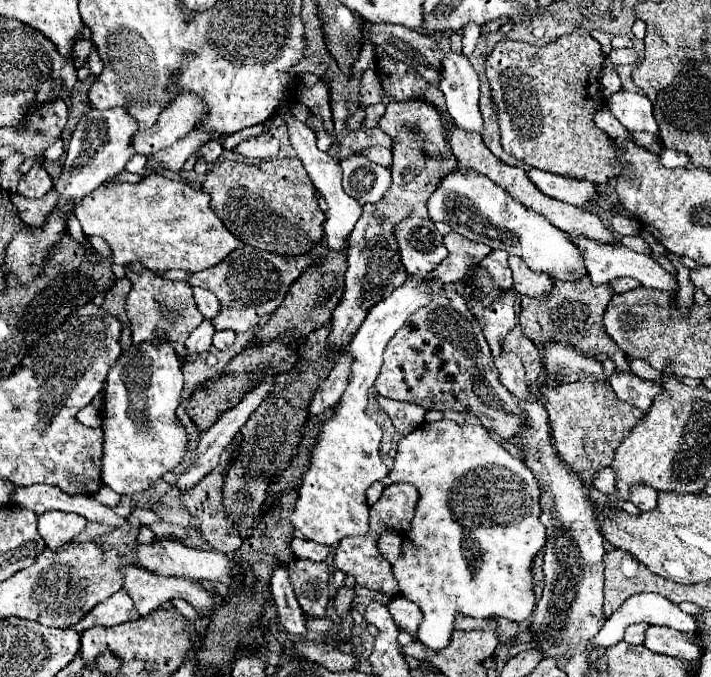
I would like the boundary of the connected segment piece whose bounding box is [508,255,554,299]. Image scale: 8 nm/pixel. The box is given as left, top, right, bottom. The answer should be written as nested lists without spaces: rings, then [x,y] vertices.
[[[512,255],[508,261],[510,261],[510,269],[514,273],[514,289],[520,295],[540,297],[540,299],[550,295],[550,291],[554,289],[552,279],[538,275],[538,273],[532,273],[532,269],[528,269],[528,265],[516,255]]]

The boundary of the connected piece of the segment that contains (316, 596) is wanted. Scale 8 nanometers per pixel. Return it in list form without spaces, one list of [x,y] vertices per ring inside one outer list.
[[[298,559],[290,565],[288,573],[302,611],[314,617],[324,617],[326,605],[330,601],[326,563]]]

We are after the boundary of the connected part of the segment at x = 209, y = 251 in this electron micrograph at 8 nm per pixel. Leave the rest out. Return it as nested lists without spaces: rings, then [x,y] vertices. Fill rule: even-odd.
[[[154,173],[140,183],[100,185],[88,197],[76,201],[74,205],[74,215],[78,217],[84,233],[102,237],[114,253],[114,263],[122,267],[140,261],[152,271],[164,273],[170,269],[184,269],[198,273],[218,265],[230,251],[238,249],[238,239],[224,227],[224,223],[212,211],[208,193],[204,193],[202,189],[194,189],[184,179],[168,179],[160,173]]]

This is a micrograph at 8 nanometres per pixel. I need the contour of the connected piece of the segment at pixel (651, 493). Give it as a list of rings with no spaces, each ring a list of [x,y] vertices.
[[[636,483],[630,487],[630,501],[640,509],[640,511],[652,511],[656,509],[656,489],[644,483]]]

